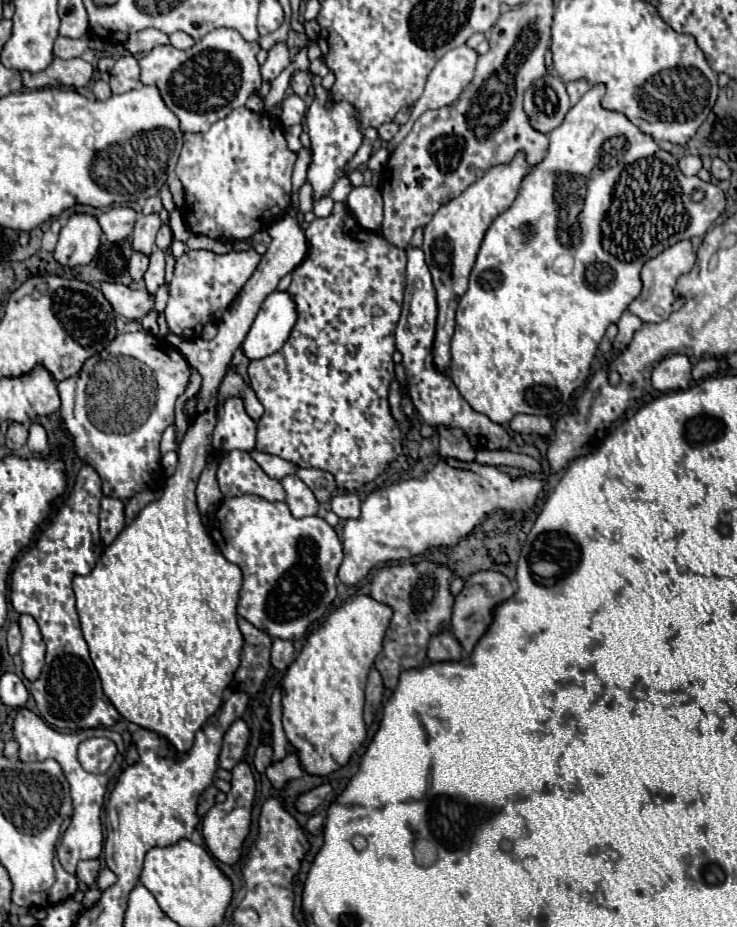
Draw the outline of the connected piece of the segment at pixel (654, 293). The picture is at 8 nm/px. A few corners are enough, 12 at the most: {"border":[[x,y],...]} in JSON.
{"border":[[680,240],[642,266],[642,294],[628,306],[662,322],[680,306],[672,290],[696,262]]}

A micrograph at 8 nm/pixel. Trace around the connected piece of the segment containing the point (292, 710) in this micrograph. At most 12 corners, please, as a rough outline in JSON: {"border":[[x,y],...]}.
{"border":[[334,610],[284,672],[282,724],[328,776],[366,740],[368,672],[392,610]]}

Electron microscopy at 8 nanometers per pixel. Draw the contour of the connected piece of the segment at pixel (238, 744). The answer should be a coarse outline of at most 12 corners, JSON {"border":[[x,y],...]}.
{"border":[[236,720],[224,734],[220,766],[232,770],[244,756],[250,730]]}

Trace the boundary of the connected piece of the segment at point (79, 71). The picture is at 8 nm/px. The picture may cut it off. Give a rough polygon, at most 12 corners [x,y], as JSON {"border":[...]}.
{"border":[[54,58],[42,72],[22,72],[26,88],[80,88],[94,66],[82,58]]}

